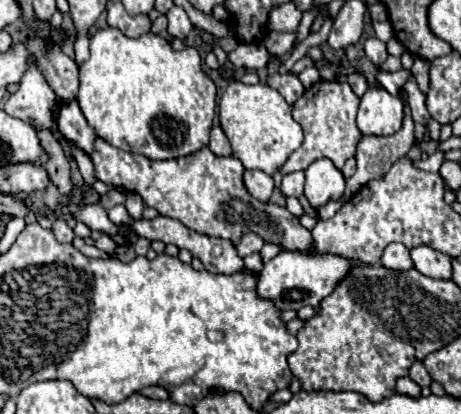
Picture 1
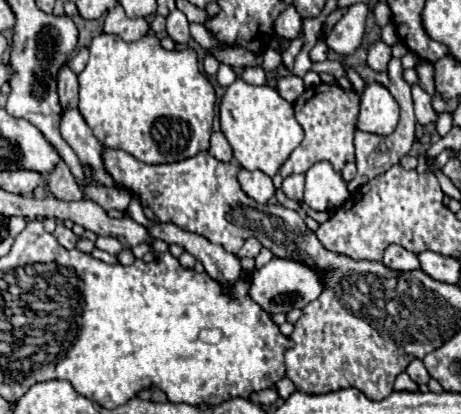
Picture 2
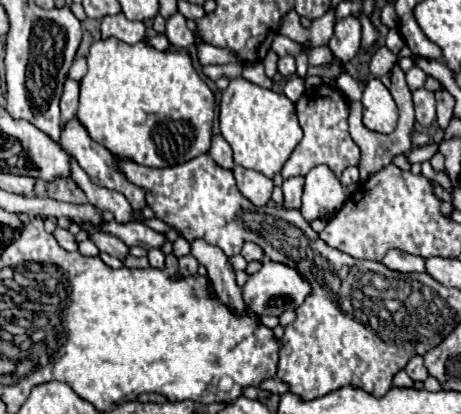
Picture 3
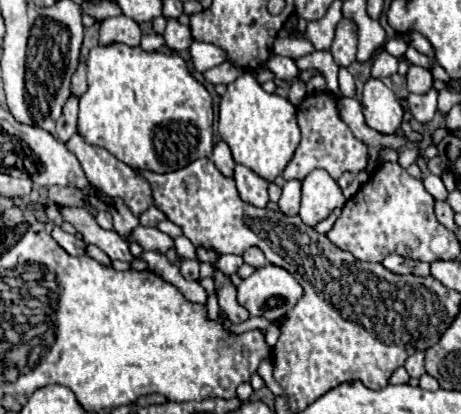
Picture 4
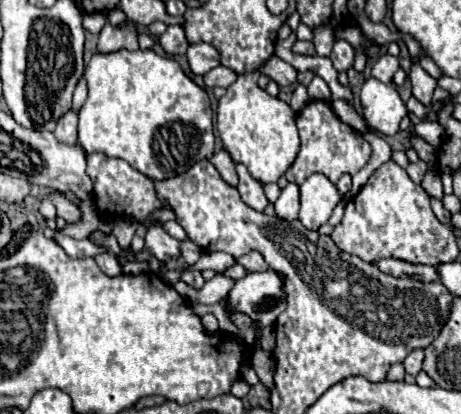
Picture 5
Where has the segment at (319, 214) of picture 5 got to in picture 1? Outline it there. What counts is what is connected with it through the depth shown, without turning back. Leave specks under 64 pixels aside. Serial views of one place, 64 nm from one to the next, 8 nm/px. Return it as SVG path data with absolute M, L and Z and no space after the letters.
M320 158L306 168L304 196L308 198L312 208L318 208L328 200L338 200L344 194L344 188L346 188L346 178L332 164L332 160Z

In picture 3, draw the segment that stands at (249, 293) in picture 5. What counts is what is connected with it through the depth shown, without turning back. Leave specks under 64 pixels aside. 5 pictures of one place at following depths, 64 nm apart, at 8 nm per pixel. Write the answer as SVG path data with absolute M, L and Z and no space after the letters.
M264 260L264 266L252 274L242 288L246 306L258 316L280 316L286 310L294 310L306 300L308 294L312 294L312 286L306 282L306 278L296 268L274 260Z

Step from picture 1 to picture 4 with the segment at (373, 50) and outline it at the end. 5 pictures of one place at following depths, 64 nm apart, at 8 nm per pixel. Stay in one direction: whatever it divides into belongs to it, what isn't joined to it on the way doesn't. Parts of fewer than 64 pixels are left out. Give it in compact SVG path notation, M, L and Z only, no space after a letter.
M382 50L372 64L372 76L374 78L388 78L392 74L396 74L398 68L398 58L394 58L392 54L388 54L386 50Z

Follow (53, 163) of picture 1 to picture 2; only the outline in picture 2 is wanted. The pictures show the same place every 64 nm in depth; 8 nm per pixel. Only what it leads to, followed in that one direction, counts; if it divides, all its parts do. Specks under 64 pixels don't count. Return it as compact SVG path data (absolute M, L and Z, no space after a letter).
M60 160L54 166L54 170L50 174L46 174L46 182L48 182L50 192L58 200L80 200L82 198L82 192L64 160Z

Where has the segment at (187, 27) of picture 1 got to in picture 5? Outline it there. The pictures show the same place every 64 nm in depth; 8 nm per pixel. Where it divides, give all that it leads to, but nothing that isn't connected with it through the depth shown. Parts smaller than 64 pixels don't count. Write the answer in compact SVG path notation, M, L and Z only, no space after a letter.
M168 26L166 32L160 36L160 46L168 52L168 54L184 54L186 48L190 46L186 40L186 32L182 26Z

